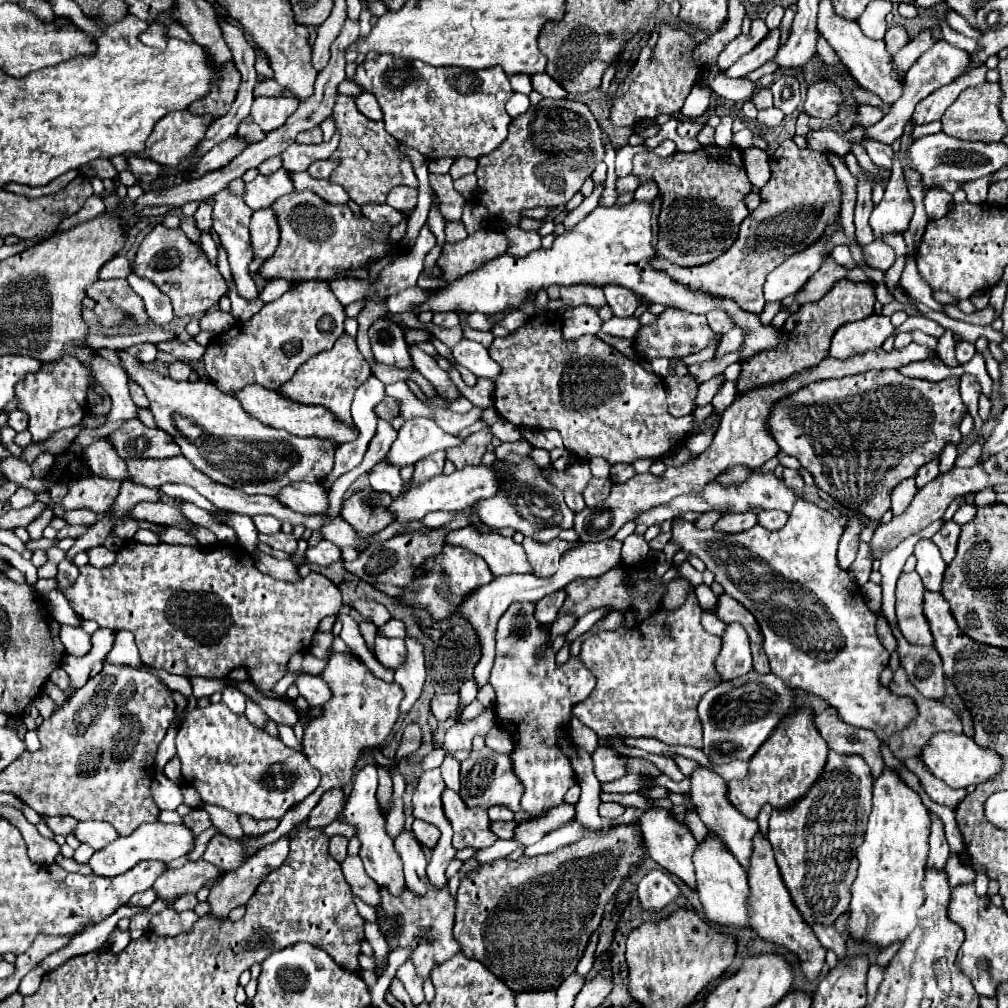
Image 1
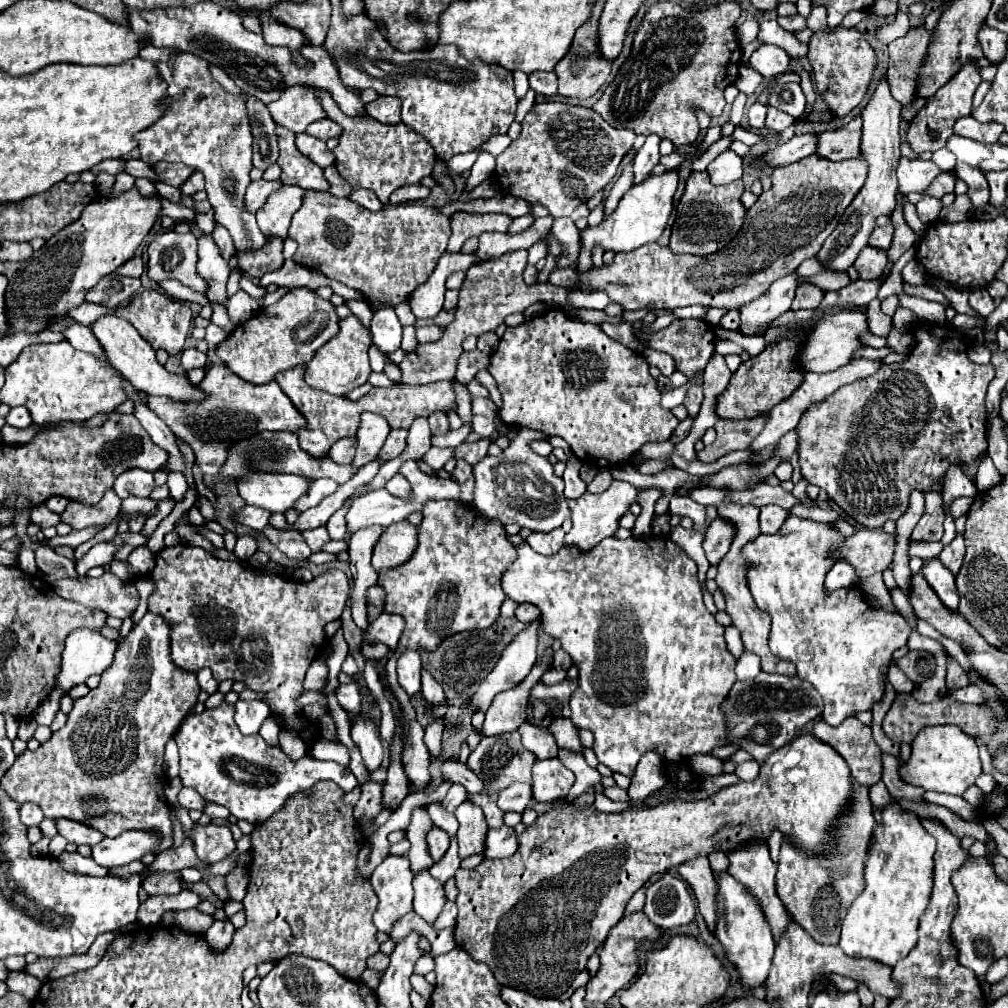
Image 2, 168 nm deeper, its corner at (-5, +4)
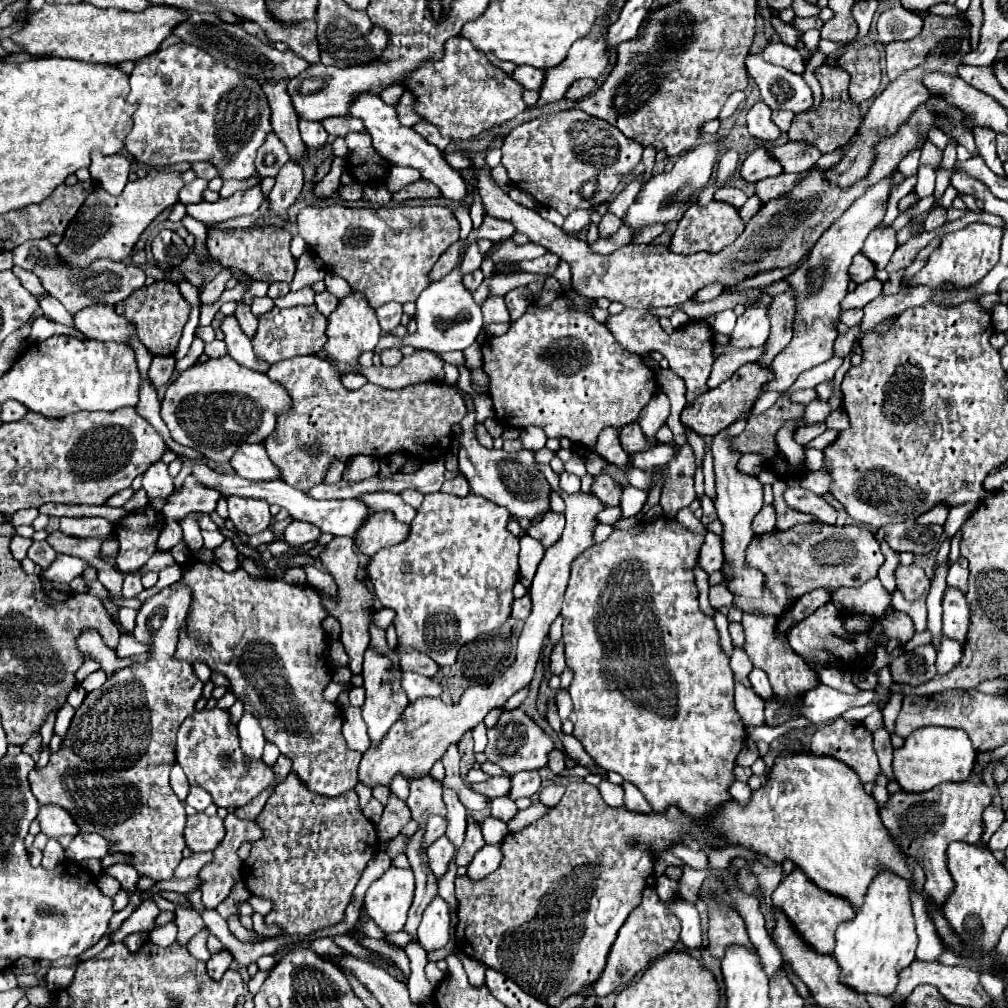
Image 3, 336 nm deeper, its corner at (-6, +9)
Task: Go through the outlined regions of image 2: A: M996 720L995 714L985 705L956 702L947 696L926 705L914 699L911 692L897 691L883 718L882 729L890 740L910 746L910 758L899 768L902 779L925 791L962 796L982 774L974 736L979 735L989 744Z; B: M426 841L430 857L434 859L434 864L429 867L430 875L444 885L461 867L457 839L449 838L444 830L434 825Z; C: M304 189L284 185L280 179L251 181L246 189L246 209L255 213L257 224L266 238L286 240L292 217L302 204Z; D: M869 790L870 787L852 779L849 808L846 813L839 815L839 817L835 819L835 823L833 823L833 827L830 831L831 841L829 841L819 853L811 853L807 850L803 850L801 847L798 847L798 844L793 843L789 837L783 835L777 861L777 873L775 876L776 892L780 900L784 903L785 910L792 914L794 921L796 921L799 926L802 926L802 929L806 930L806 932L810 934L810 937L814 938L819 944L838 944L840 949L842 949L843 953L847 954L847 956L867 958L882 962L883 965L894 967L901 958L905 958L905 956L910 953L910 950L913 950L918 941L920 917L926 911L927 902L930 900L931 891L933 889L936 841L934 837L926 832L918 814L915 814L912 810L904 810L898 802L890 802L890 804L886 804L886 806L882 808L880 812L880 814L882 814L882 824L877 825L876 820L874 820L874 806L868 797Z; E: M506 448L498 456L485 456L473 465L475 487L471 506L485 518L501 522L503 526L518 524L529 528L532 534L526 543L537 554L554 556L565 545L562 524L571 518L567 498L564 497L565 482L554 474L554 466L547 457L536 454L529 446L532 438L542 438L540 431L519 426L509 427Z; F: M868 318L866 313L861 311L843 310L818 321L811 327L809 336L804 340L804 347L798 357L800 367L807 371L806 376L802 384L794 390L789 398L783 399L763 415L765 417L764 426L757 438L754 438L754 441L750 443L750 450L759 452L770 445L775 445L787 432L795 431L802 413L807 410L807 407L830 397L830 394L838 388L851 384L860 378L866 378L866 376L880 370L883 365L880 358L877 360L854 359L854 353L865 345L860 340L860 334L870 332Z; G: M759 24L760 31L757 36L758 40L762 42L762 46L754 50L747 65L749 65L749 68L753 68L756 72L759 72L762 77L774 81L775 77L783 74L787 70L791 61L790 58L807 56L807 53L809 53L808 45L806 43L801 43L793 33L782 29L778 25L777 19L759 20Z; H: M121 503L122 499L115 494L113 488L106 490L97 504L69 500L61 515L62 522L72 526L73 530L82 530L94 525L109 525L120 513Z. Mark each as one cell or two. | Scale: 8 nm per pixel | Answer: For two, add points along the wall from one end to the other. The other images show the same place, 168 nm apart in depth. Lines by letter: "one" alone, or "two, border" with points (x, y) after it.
A: two, border (973, 737), (954, 724), (928, 725), (913, 738), (910, 746)
B: two, border (451, 839), (445, 852), (439, 859), (434, 861)
C: two, border (285, 185), (281, 185), (275, 190), (254, 212)
D: two, border (876, 824), (866, 852), (862, 873), (863, 888), (851, 902), (841, 921), (838, 943)
E: two, border (560, 527), (547, 532), (532, 532)
F: two, border (855, 359), (831, 371), (807, 372)
G: two, border (762, 44), (778, 45), (791, 57)
H: one

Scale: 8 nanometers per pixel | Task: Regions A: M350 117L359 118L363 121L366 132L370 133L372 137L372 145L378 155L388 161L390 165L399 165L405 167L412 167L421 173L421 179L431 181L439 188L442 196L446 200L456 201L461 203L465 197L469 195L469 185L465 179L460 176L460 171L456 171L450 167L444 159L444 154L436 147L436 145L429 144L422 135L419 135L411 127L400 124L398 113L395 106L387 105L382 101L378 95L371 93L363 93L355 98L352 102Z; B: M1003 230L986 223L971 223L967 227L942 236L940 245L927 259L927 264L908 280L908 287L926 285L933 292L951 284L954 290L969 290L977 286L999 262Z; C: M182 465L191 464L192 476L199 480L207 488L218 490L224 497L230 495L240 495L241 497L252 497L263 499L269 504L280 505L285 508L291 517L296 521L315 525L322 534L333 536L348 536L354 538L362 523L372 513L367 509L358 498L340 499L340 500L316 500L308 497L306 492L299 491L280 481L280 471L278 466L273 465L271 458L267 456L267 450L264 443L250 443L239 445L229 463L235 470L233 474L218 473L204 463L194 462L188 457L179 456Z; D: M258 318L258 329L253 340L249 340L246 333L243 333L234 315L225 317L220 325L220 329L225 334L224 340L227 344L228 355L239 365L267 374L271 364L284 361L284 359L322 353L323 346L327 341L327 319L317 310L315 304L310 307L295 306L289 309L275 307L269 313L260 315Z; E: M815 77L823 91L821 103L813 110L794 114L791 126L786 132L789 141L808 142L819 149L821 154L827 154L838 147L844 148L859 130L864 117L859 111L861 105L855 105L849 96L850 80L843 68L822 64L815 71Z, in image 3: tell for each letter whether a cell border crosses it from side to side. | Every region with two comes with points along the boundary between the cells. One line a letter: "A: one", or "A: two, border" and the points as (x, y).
A: one
B: one
C: two, border (235, 472), (237, 475), (251, 480), (279, 480)
D: two, border (252, 340), (251, 345), (254, 354), (259, 359), (265, 360), (270, 364)
E: one

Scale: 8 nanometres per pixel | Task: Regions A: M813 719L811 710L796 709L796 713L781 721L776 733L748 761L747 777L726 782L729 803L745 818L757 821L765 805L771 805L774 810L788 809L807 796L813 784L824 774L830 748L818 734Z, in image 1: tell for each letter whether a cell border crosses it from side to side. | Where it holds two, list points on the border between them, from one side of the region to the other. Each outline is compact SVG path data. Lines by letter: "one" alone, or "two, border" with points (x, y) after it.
A: one

